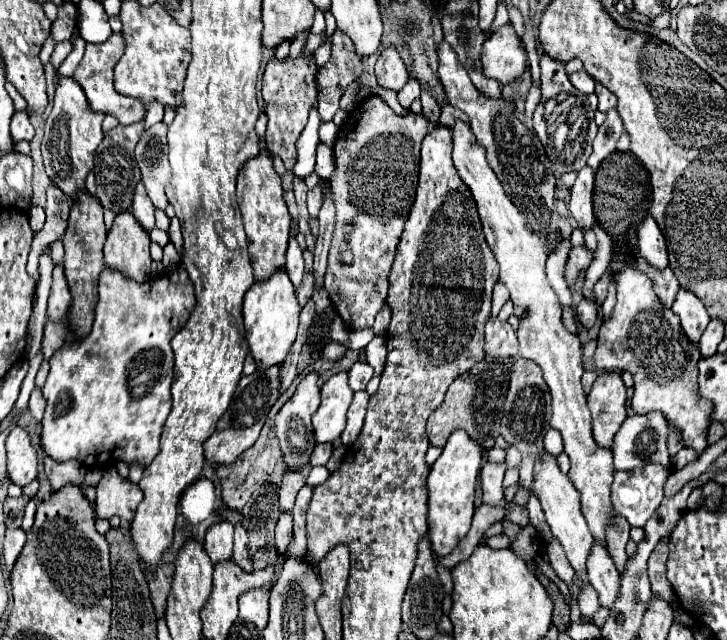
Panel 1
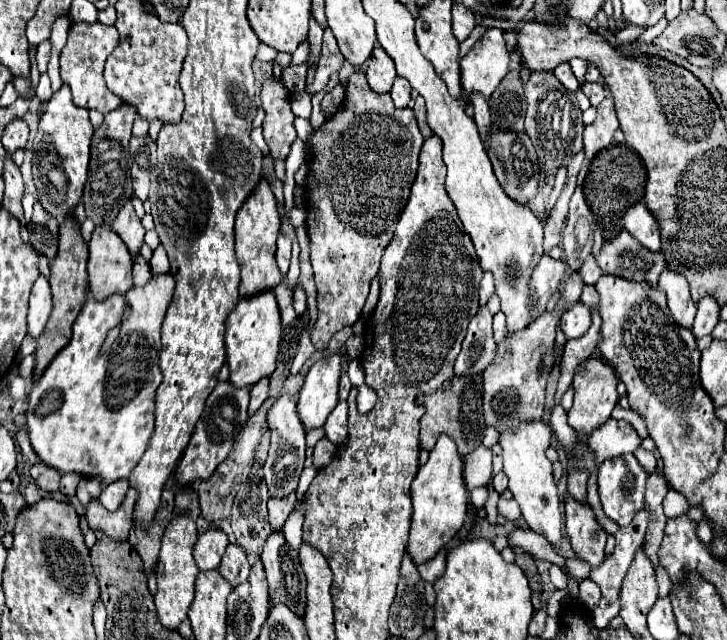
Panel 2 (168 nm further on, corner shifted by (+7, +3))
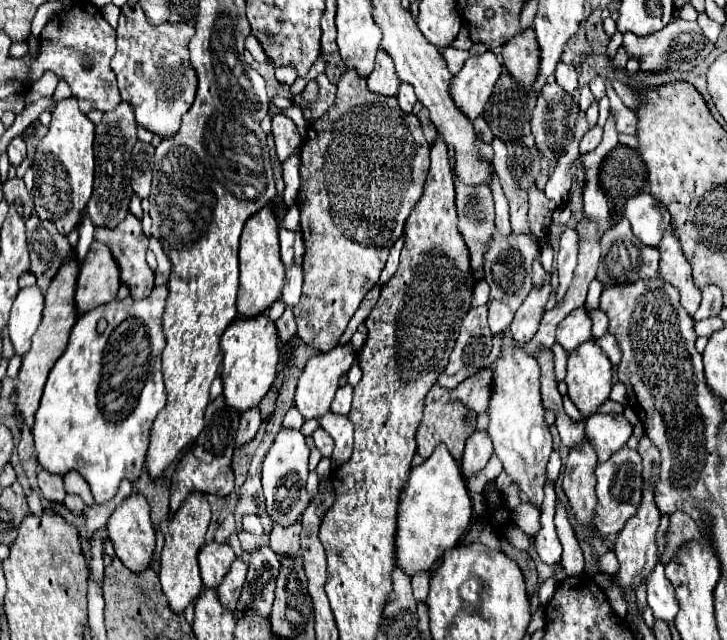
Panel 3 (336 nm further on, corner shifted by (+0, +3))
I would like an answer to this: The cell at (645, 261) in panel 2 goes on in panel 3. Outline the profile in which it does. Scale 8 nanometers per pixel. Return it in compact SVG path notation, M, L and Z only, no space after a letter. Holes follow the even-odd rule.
M620 219L614 227L610 227L602 235L602 259L598 267L598 281L602 285L620 285L620 283L634 283L638 279L652 279L658 277L658 265L660 265L660 253L656 247L642 245L636 235L630 229L628 219ZM636 251L640 255L636 255Z

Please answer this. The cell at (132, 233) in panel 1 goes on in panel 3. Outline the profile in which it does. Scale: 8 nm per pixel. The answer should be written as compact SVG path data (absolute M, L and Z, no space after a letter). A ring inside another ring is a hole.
M94 241L78 275L78 313L86 313L98 305L110 303L116 299L120 285L120 265L116 267L116 259L112 257L108 245Z

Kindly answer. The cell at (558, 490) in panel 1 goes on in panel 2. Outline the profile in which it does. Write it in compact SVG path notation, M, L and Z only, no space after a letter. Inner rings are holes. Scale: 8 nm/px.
M541 419L539 421L521 421L515 429L505 429L499 435L497 443L503 449L503 473L509 477L509 491L513 493L513 499L519 503L525 523L529 525L531 531L543 535L547 541L559 543L561 541L561 525L563 525L561 499L557 495L557 483L553 481L553 475L551 475L551 461L545 457L545 451L551 443L551 427L547 423L543 423Z

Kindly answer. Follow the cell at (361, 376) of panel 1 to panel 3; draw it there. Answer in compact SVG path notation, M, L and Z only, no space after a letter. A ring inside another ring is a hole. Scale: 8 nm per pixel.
M344 385L336 391L336 399L332 403L332 413L348 413L352 405L352 385Z

